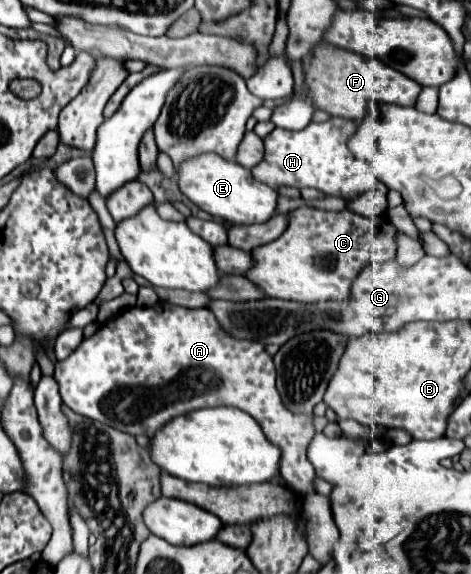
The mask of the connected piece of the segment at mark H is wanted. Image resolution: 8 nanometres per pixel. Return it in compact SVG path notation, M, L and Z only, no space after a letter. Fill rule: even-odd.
M329 118L327 122L319 124L311 122L309 126L297 132L275 128L267 138L263 138L265 156L261 164L257 164L251 170L251 174L259 182L269 184L273 190L279 190L281 186L291 186L299 190L317 188L327 196L339 196L343 200L351 200L371 190L377 184L377 178L371 172L369 164L357 160L347 148L347 140L355 132L355 128L357 122L347 118Z

